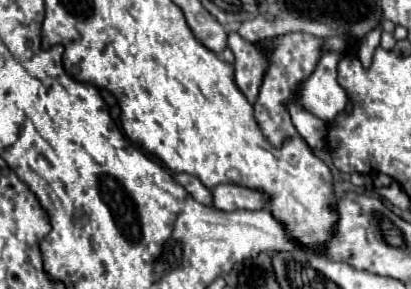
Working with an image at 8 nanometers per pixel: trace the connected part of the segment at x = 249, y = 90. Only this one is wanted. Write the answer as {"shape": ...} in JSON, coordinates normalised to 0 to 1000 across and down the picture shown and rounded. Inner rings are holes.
{"shape":[[[562,107],[557,170],[572,190],[572,287],[582,315],[601,336],[606,356],[620,356],[630,301],[635,301],[635,266],[645,253],[645,176],[630,176],[616,149],[596,142],[582,114]]]}

